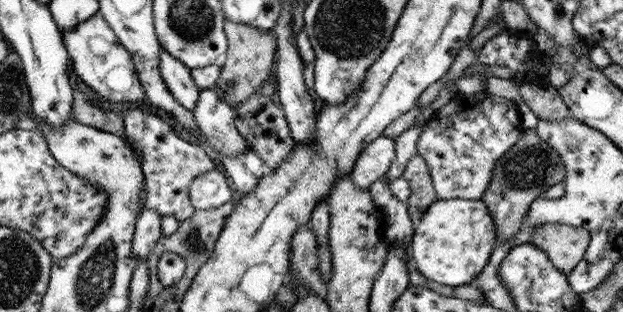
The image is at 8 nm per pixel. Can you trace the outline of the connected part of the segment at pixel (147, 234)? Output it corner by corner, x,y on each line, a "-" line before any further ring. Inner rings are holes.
143,208
135,222
131,256
148,258
154,245
163,235
161,229
162,216
157,210

